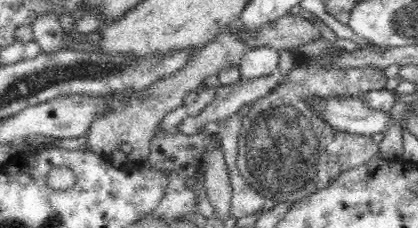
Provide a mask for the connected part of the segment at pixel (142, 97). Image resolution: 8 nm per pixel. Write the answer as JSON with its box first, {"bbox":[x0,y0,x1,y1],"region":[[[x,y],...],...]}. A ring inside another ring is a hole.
{"bbox":[84,29,250,163],"region":[[[228,29],[222,31],[212,43],[194,48],[194,55],[182,69],[178,69],[173,75],[154,83],[143,91],[134,92],[132,100],[124,108],[101,116],[97,121],[92,122],[87,131],[84,151],[92,151],[100,155],[111,153],[122,143],[129,143],[132,150],[127,154],[127,159],[138,163],[147,161],[155,130],[163,118],[171,111],[181,107],[187,95],[191,91],[195,91],[208,77],[218,76],[222,69],[239,67],[244,59],[243,55],[246,55],[249,50],[250,48],[239,39],[239,35]]]}

